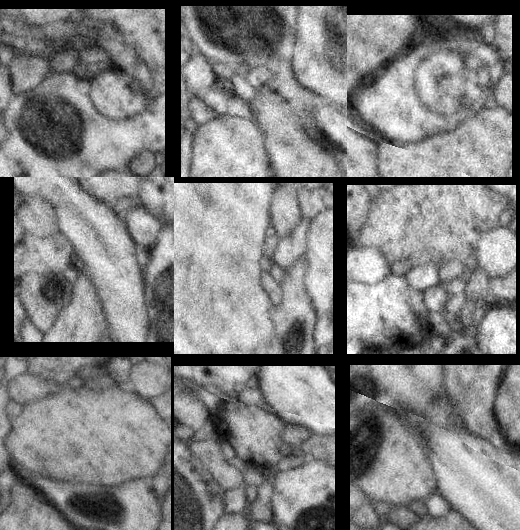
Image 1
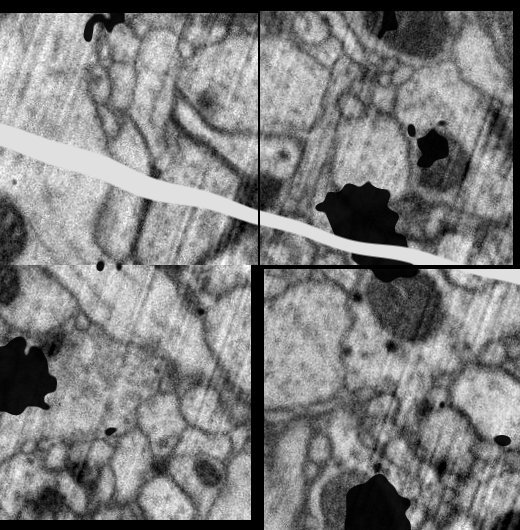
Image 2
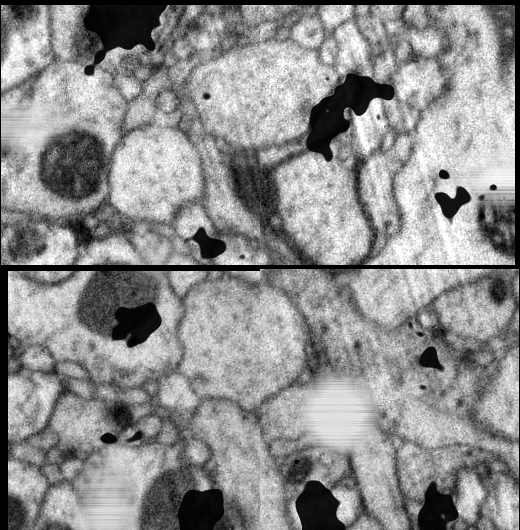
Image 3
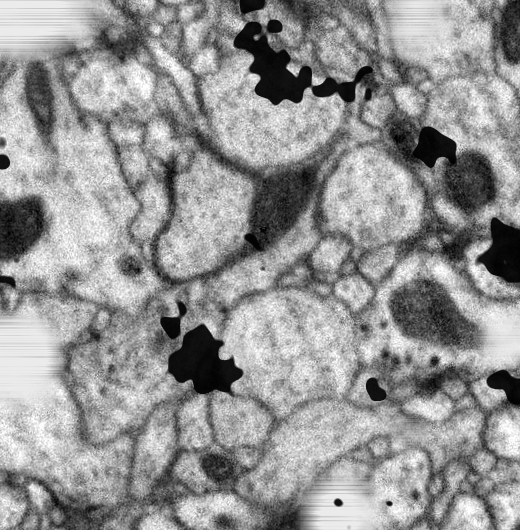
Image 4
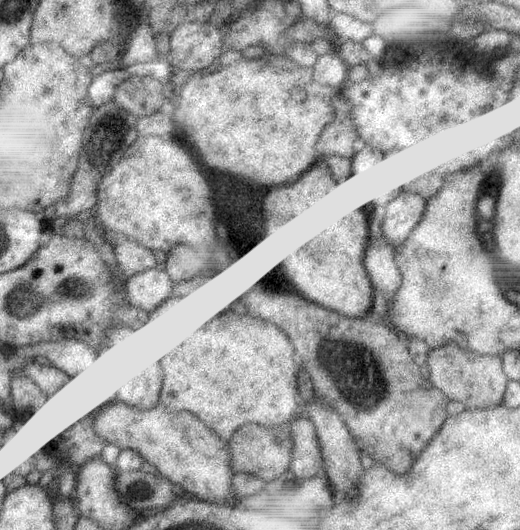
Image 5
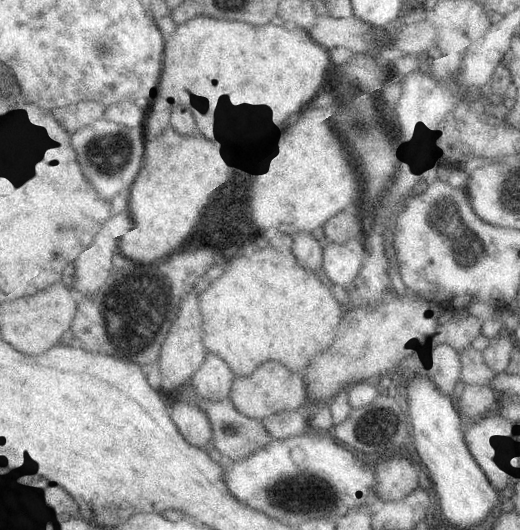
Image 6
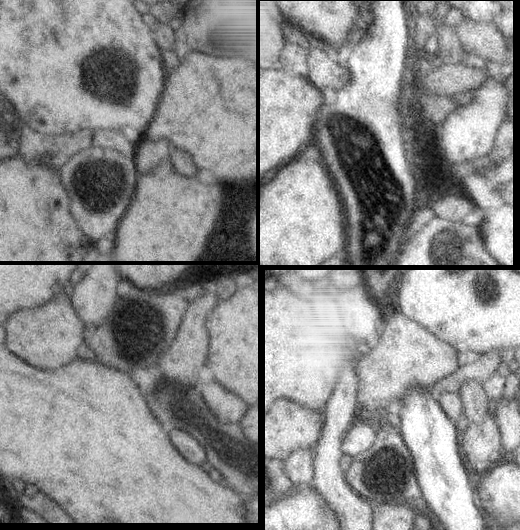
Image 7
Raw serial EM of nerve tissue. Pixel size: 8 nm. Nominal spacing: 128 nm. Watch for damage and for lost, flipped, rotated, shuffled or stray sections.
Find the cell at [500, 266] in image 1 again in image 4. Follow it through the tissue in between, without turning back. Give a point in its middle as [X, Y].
[193, 431]

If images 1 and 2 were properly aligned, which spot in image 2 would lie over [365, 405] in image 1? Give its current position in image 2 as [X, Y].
[18, 247]

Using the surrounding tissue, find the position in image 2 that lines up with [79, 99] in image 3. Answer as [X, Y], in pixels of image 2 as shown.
[436, 95]

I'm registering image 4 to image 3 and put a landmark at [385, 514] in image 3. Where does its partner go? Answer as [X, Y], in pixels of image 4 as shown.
[133, 518]

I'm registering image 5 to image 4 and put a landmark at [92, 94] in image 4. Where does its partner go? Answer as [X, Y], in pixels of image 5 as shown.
[435, 116]

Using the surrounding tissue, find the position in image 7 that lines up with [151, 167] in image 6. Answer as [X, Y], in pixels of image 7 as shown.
[145, 196]

